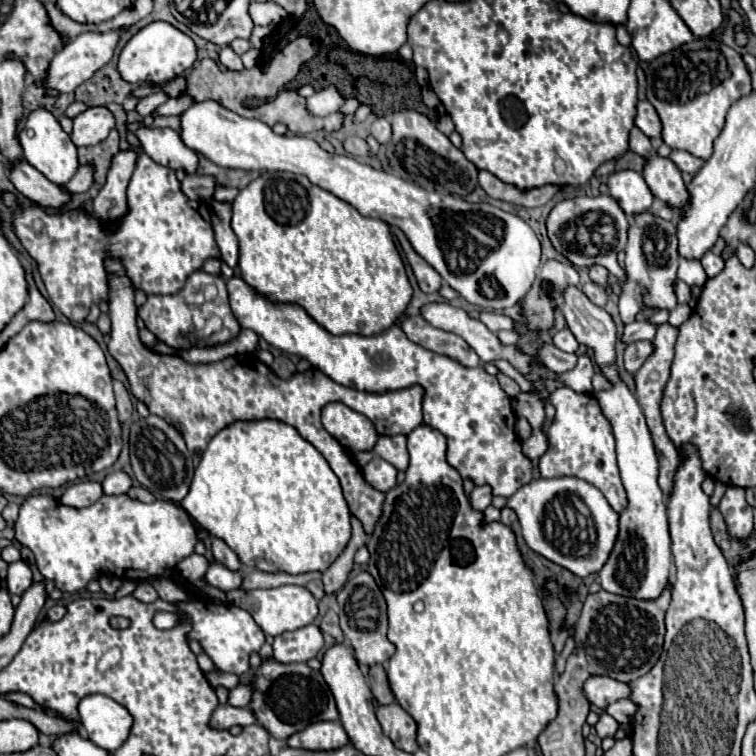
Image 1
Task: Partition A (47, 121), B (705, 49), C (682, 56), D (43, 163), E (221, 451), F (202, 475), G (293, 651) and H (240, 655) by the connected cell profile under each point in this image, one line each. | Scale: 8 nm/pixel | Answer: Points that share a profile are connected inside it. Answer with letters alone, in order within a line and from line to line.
A D
B C
E F
G
H

